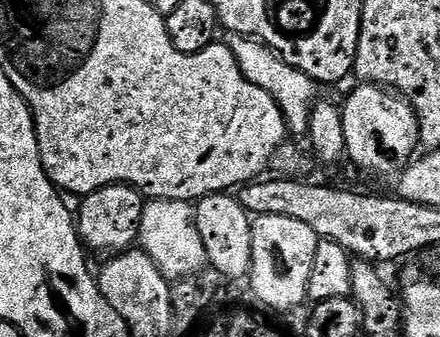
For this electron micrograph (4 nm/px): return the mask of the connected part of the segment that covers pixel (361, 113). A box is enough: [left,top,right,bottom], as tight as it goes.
[342,83,420,177]

